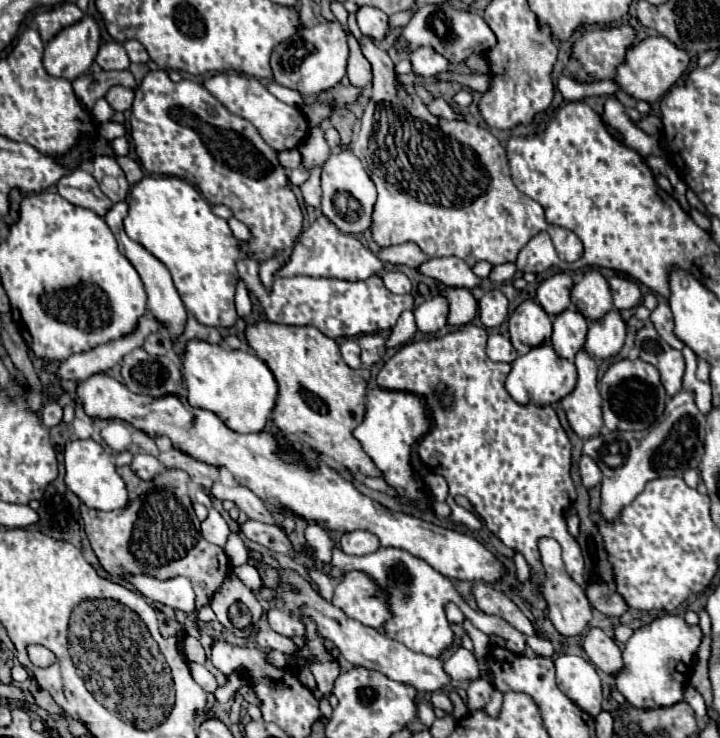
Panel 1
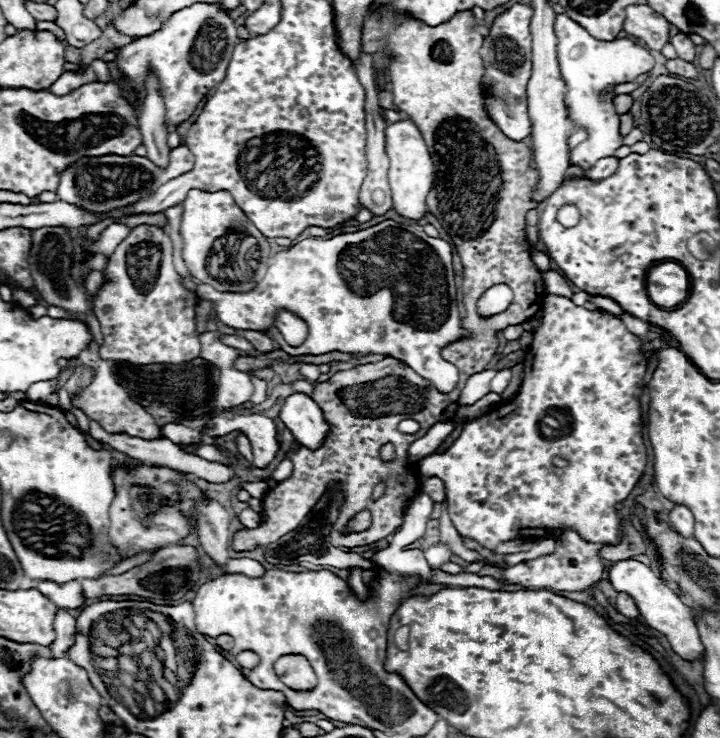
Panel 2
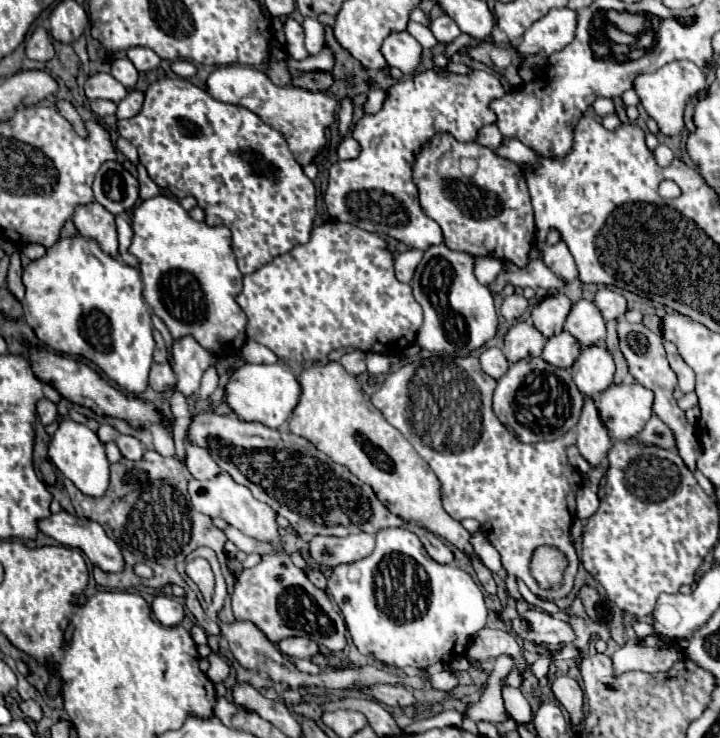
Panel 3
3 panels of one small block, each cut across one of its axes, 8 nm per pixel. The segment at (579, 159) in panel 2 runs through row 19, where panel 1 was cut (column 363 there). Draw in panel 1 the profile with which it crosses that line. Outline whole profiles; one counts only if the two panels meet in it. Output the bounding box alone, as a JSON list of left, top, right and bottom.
[332,544,526,656]

